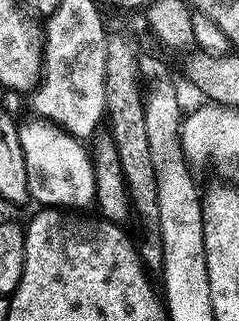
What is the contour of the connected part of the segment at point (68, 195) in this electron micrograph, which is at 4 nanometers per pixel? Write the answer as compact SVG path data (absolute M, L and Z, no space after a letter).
M43 119L20 125L22 151L26 155L28 178L32 184L32 201L40 207L61 211L84 211L96 200L96 166L85 147L59 125Z

